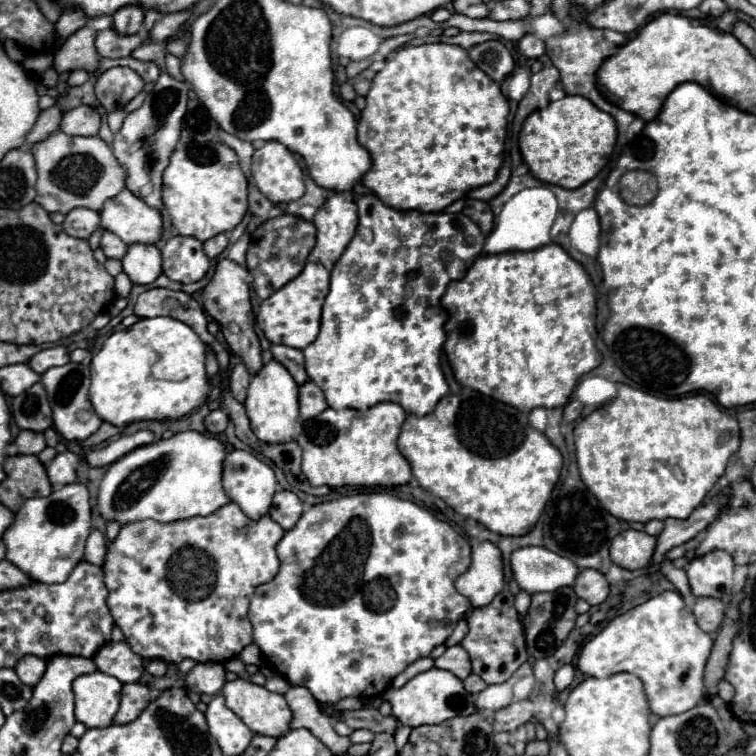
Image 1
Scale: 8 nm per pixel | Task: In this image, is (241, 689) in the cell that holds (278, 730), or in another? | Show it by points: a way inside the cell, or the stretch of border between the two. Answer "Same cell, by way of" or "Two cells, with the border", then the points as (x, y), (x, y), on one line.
Same cell, by way of (259, 709)

